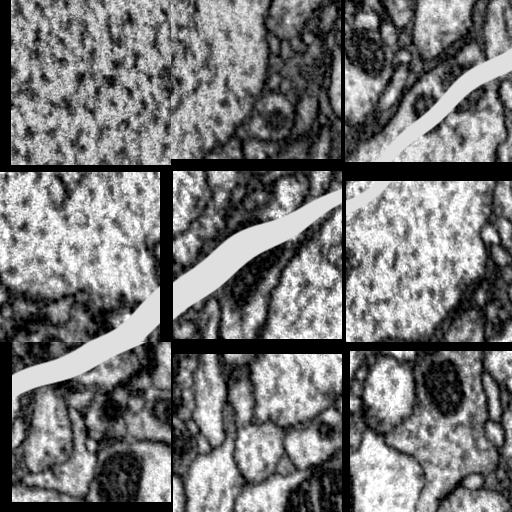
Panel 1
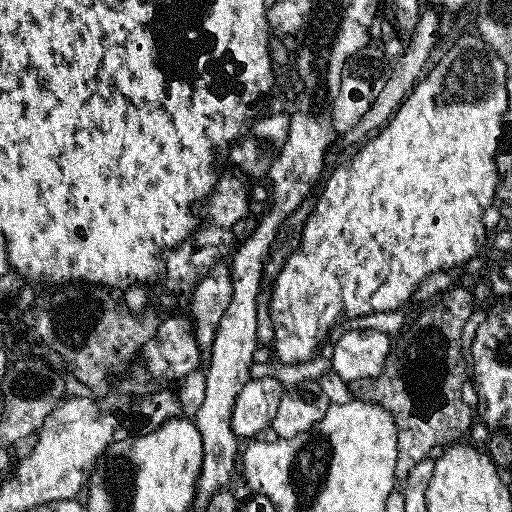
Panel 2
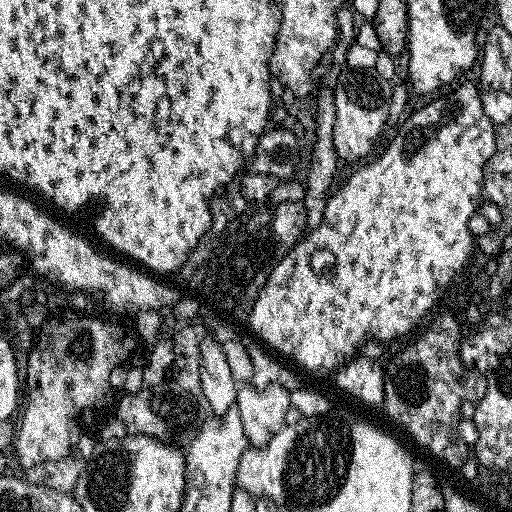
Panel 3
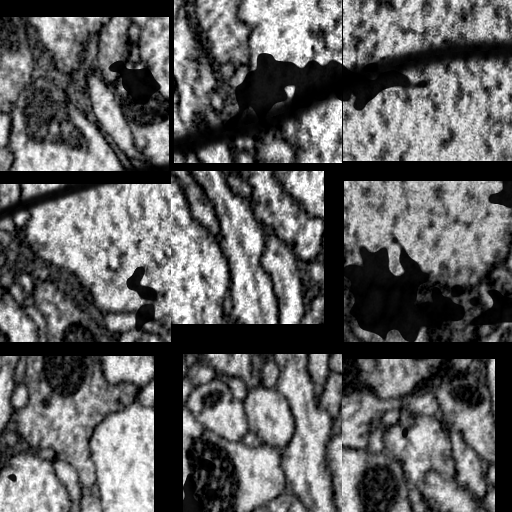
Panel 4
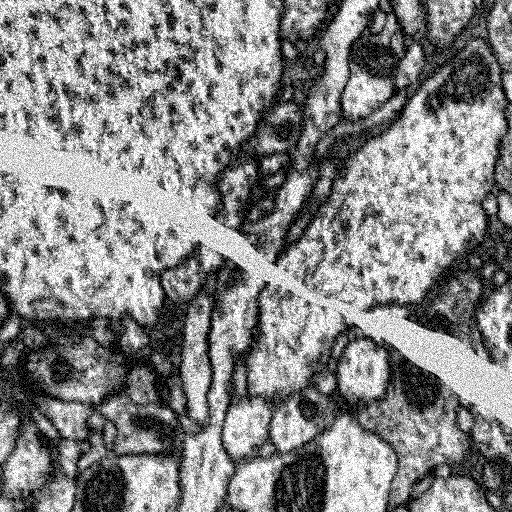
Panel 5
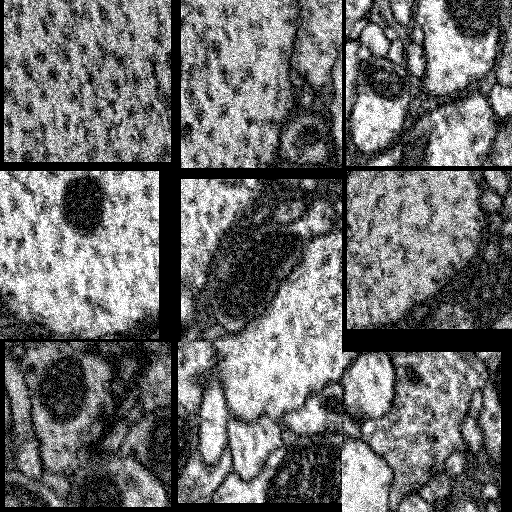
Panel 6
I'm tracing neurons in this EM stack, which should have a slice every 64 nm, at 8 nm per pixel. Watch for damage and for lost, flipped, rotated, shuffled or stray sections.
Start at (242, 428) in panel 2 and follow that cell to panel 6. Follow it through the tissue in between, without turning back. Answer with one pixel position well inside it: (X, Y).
(251, 444)

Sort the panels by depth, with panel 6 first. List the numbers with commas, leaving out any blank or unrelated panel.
6, 3, 1, 5, 4, 2

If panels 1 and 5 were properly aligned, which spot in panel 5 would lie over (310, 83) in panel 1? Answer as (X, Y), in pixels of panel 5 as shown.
(325, 93)

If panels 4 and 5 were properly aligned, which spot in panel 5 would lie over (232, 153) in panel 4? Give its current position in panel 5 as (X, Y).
(282, 174)

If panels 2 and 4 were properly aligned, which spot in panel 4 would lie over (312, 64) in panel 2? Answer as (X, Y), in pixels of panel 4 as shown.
(208, 86)

